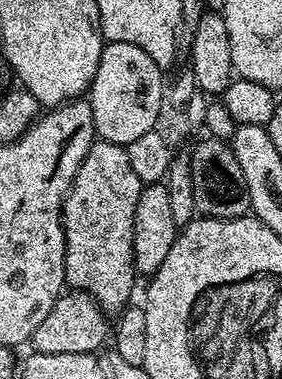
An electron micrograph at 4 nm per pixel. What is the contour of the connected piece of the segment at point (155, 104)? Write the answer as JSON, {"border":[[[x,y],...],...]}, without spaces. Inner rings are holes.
{"border":[[[106,41],[99,56],[95,80],[87,91],[97,129],[96,137],[126,147],[131,140],[139,140],[143,132],[154,129],[161,114],[161,102],[163,106],[161,78],[162,70],[155,60],[151,60],[151,56],[147,56],[147,52],[143,52],[143,48],[126,42]]]}

